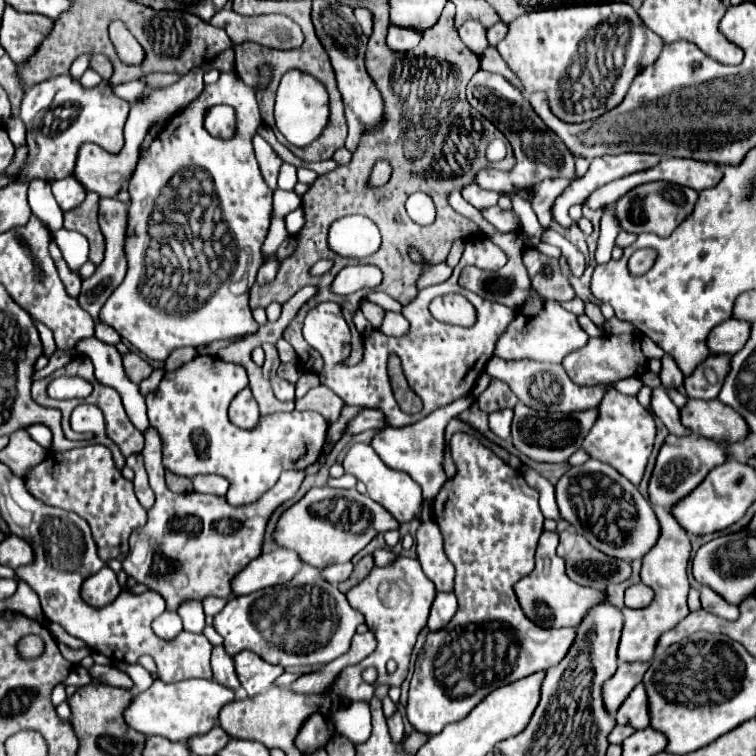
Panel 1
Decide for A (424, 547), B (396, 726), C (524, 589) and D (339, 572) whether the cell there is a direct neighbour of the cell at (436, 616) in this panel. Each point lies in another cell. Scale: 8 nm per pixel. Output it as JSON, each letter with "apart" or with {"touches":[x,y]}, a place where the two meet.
{"A":{"touches":[444,591]},"B":"apart","C":"apart","D":"apart"}

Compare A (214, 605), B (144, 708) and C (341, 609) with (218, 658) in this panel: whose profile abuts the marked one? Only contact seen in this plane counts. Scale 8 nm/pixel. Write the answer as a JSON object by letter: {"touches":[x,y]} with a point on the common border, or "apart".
{"A":"apart","B":{"touches":[225,687]},"C":{"touches":[226,652]}}

